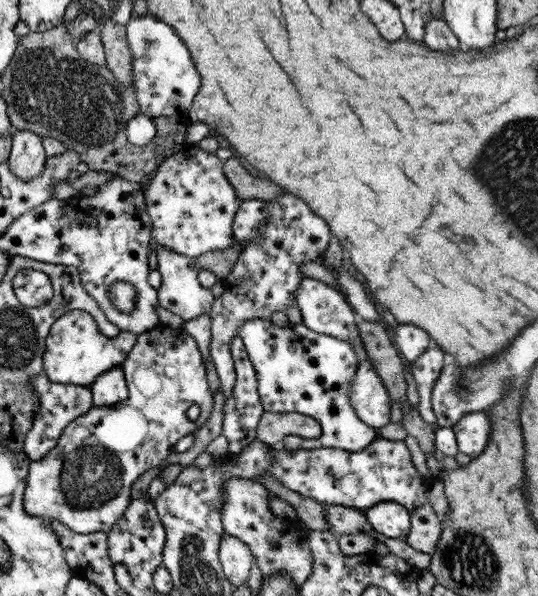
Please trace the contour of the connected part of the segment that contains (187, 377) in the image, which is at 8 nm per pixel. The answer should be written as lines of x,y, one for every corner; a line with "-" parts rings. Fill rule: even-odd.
167,326
156,327
140,333
134,348
120,366
130,388
130,396
124,402
106,407
93,406
86,414
79,416
64,430
59,444
40,460
32,460
28,484
23,499
26,512
36,517
56,520
67,524
76,534
93,536
114,529
130,505
130,490
146,470
160,466
172,452
174,442
186,434
196,432
204,426
214,408
214,398
208,384
203,353
198,350
193,335
-
198,406
200,415
196,420
188,417
188,408

